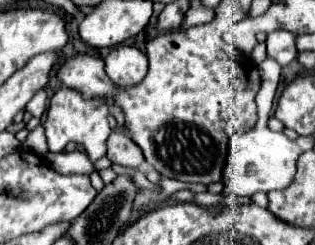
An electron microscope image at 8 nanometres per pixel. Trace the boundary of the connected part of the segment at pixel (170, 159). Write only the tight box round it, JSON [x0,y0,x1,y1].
[57,22,261,184]

